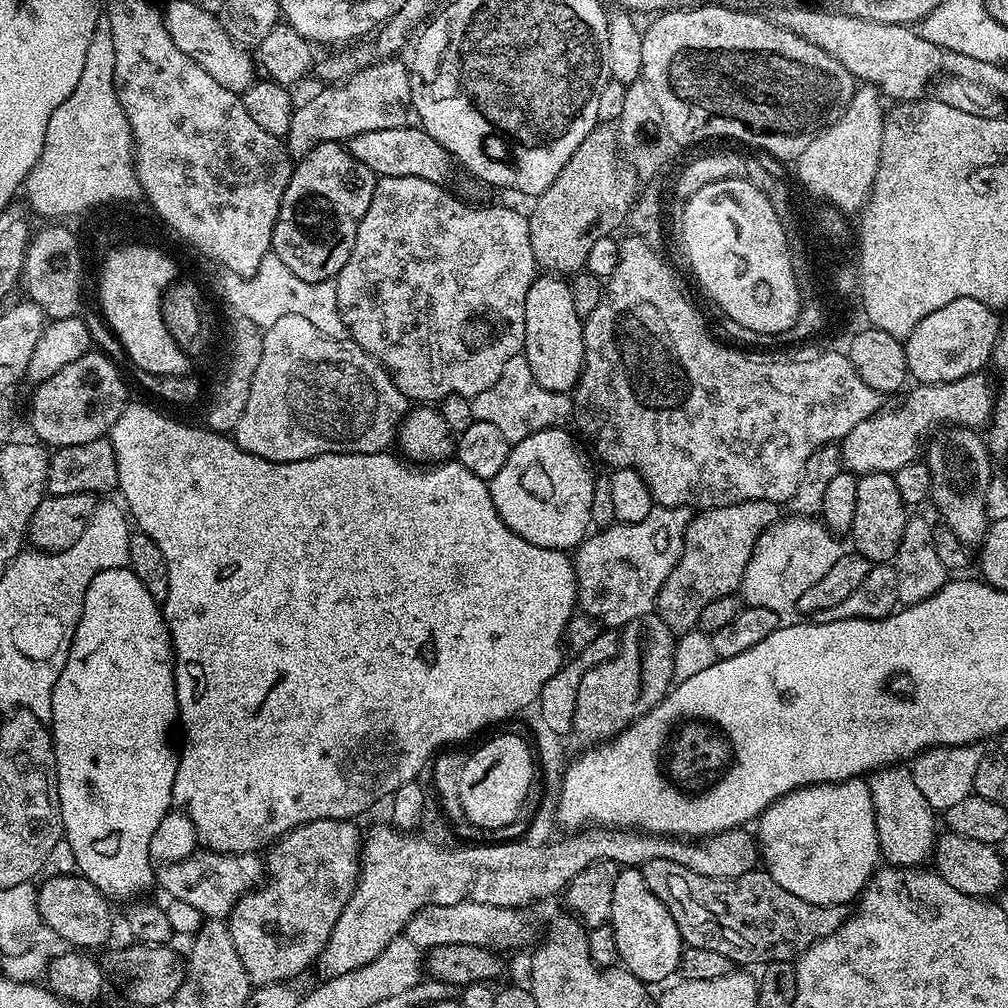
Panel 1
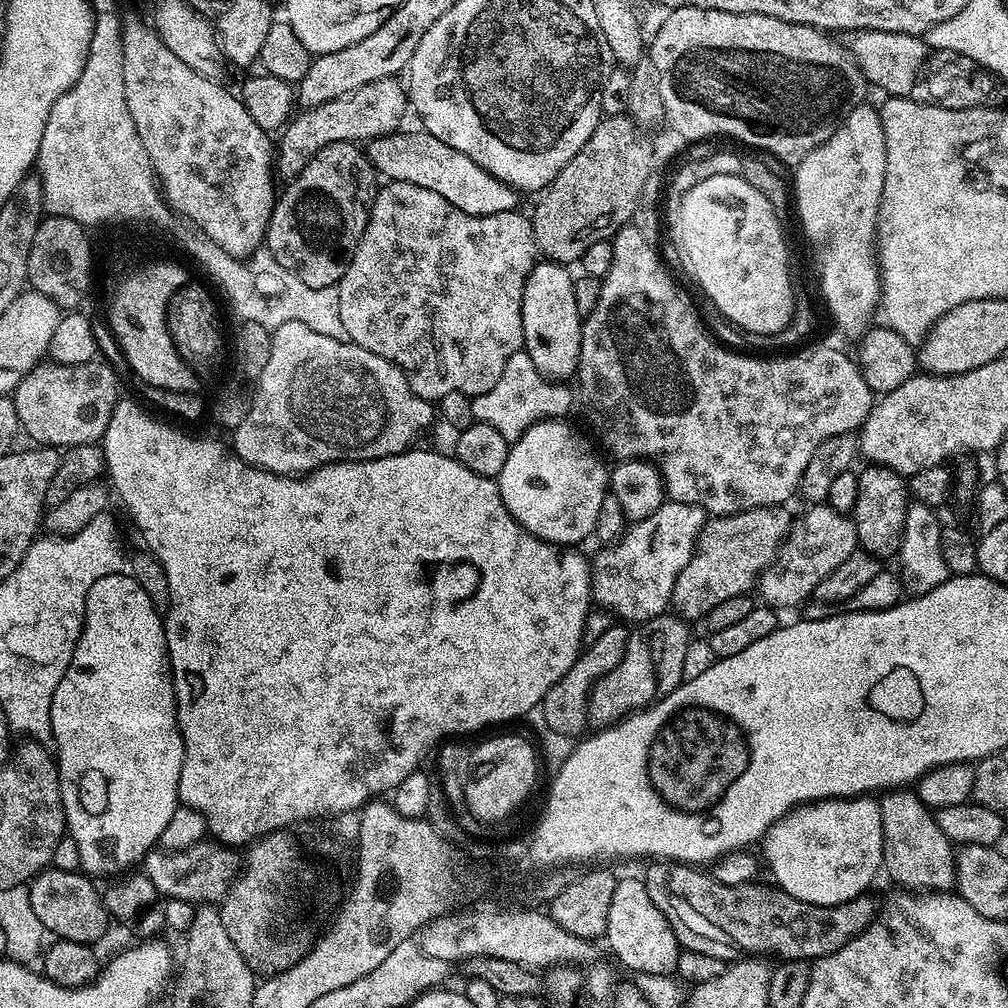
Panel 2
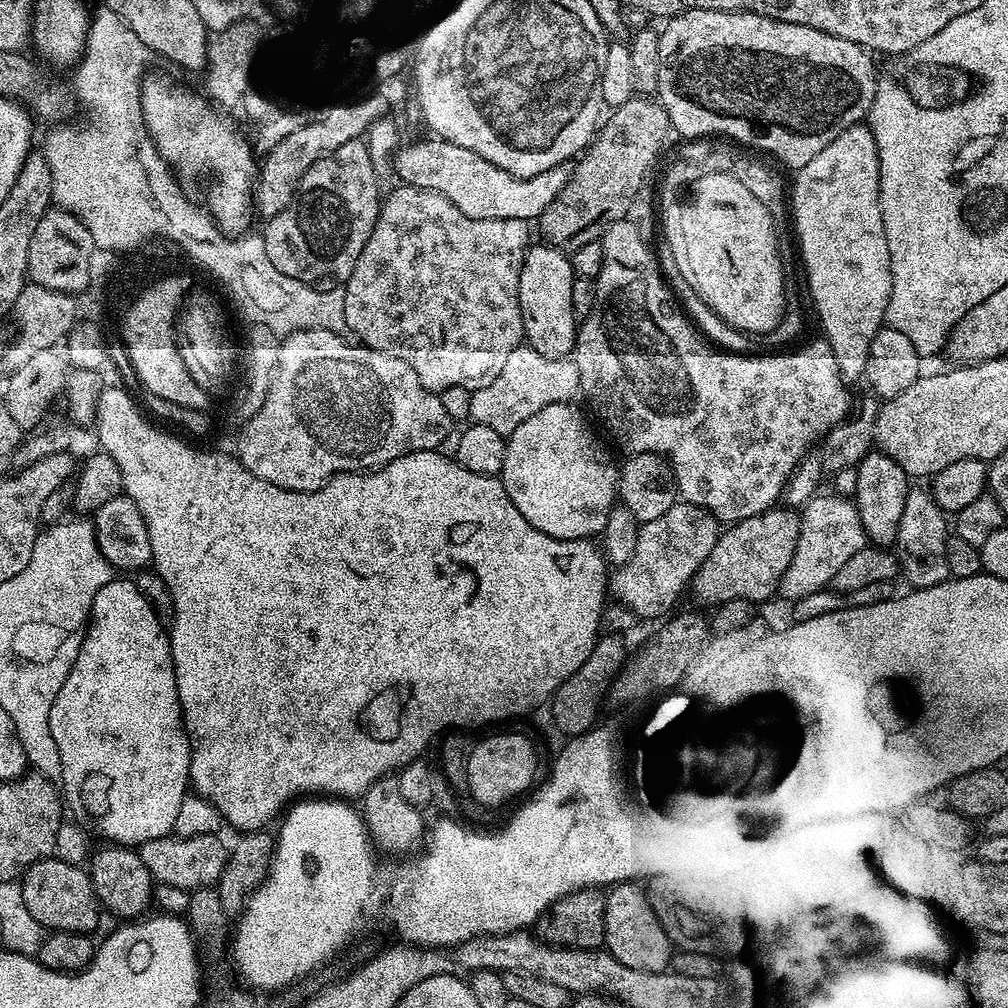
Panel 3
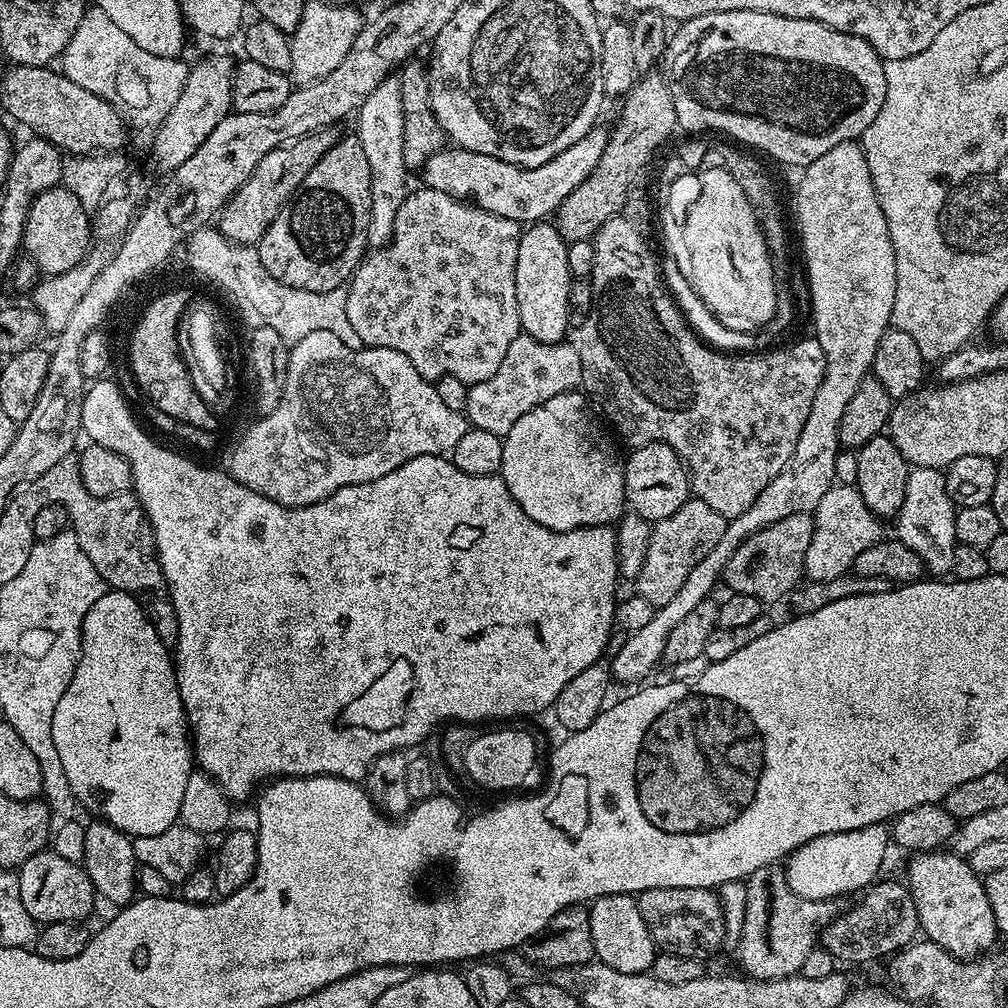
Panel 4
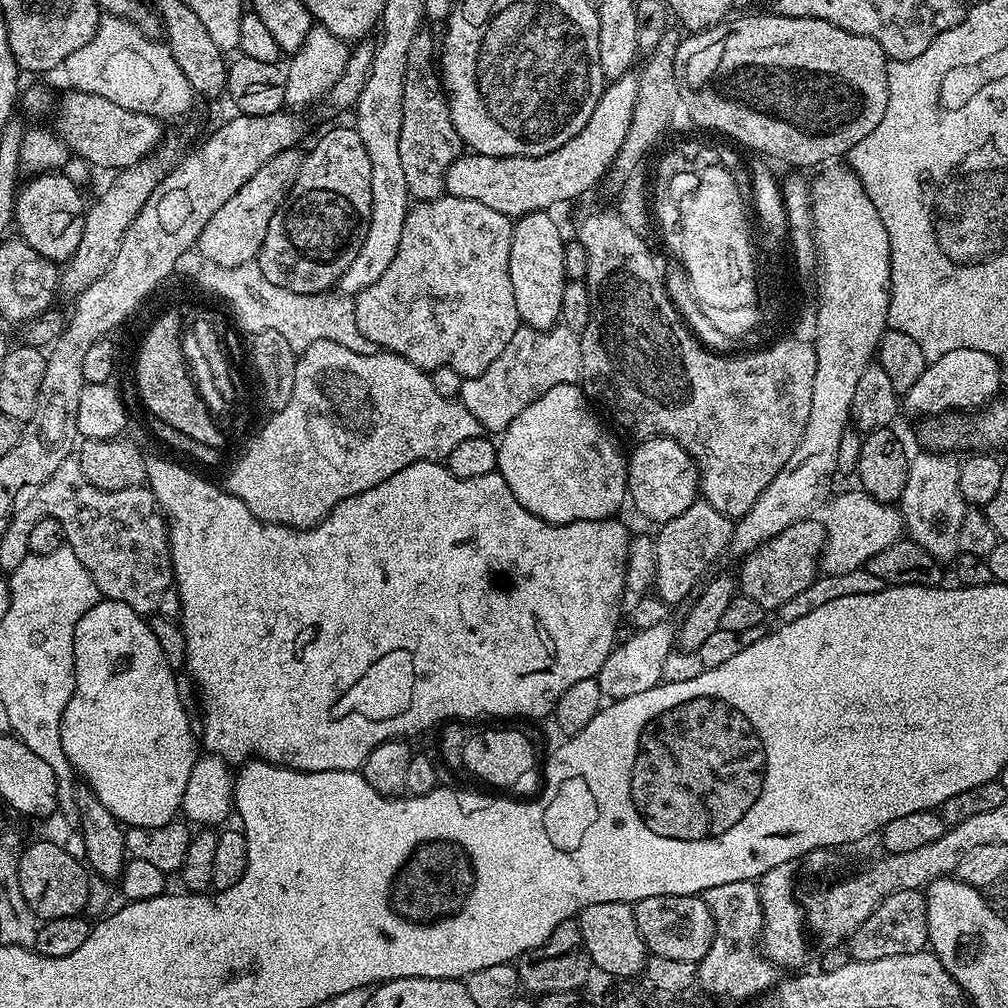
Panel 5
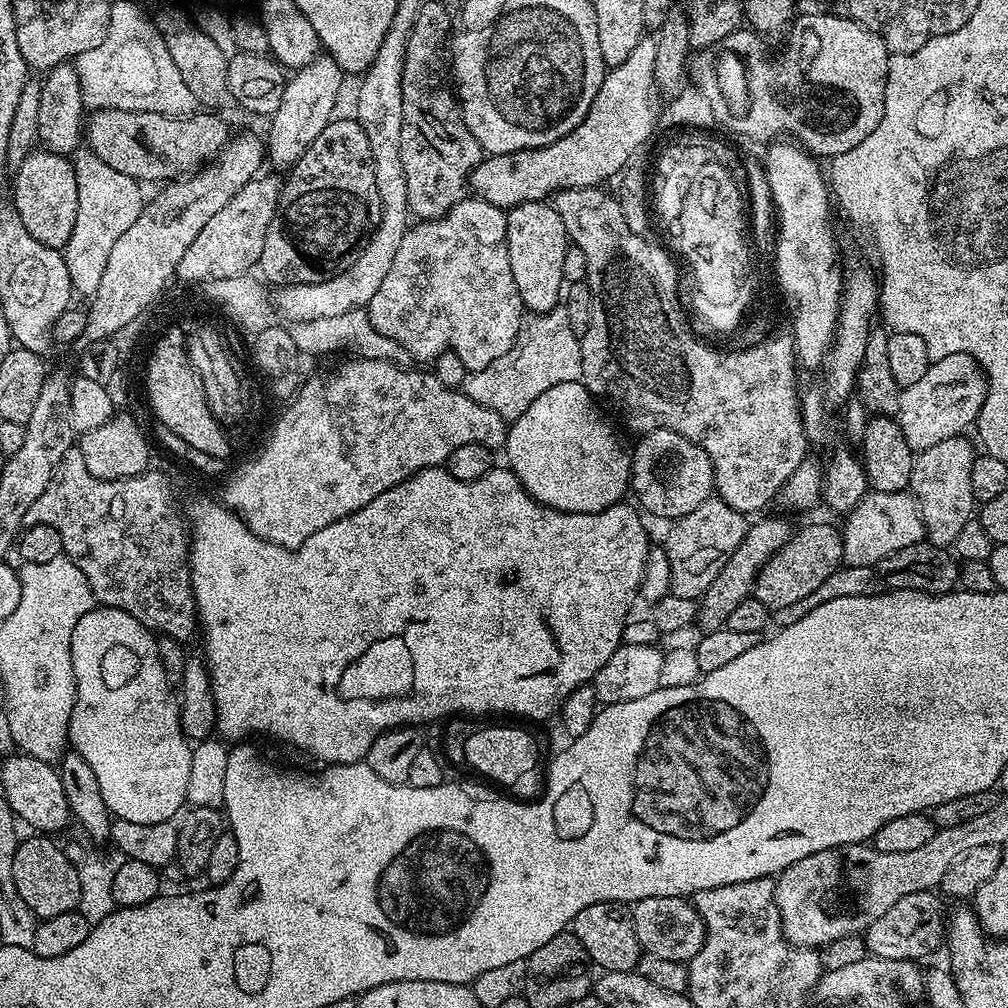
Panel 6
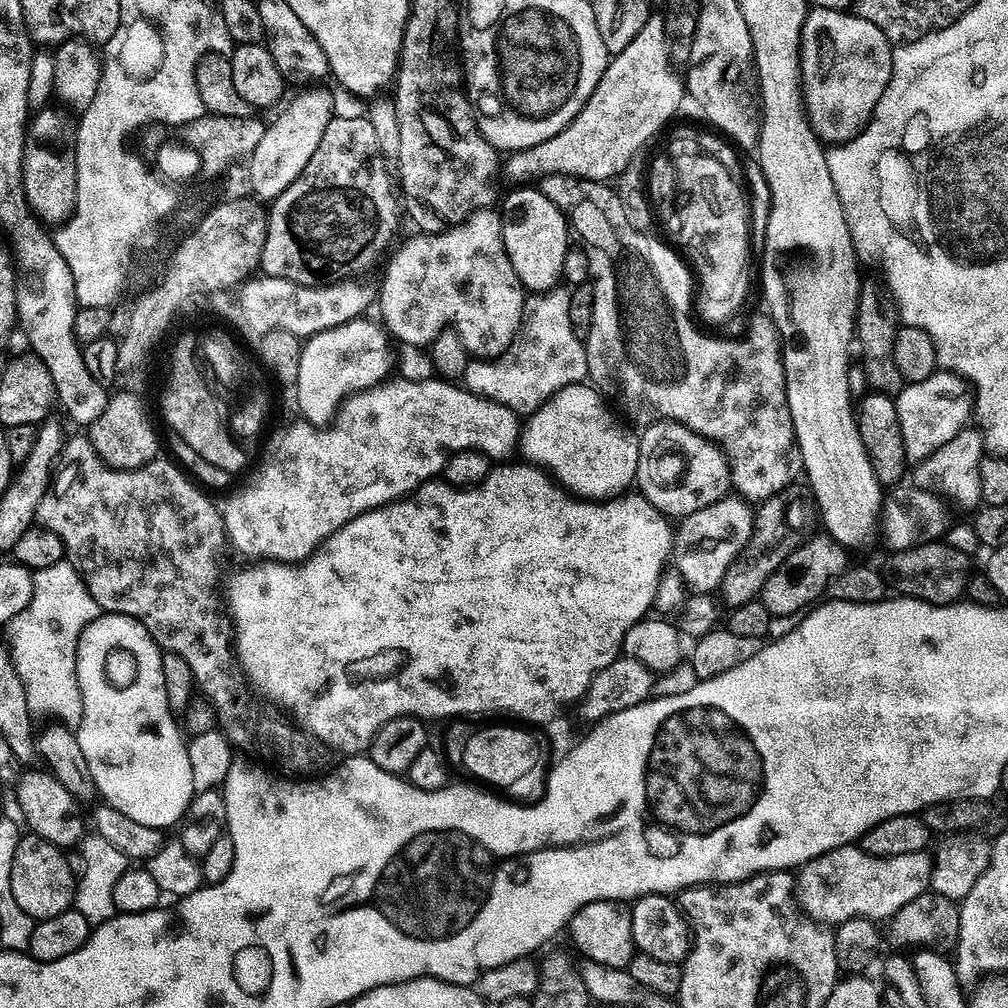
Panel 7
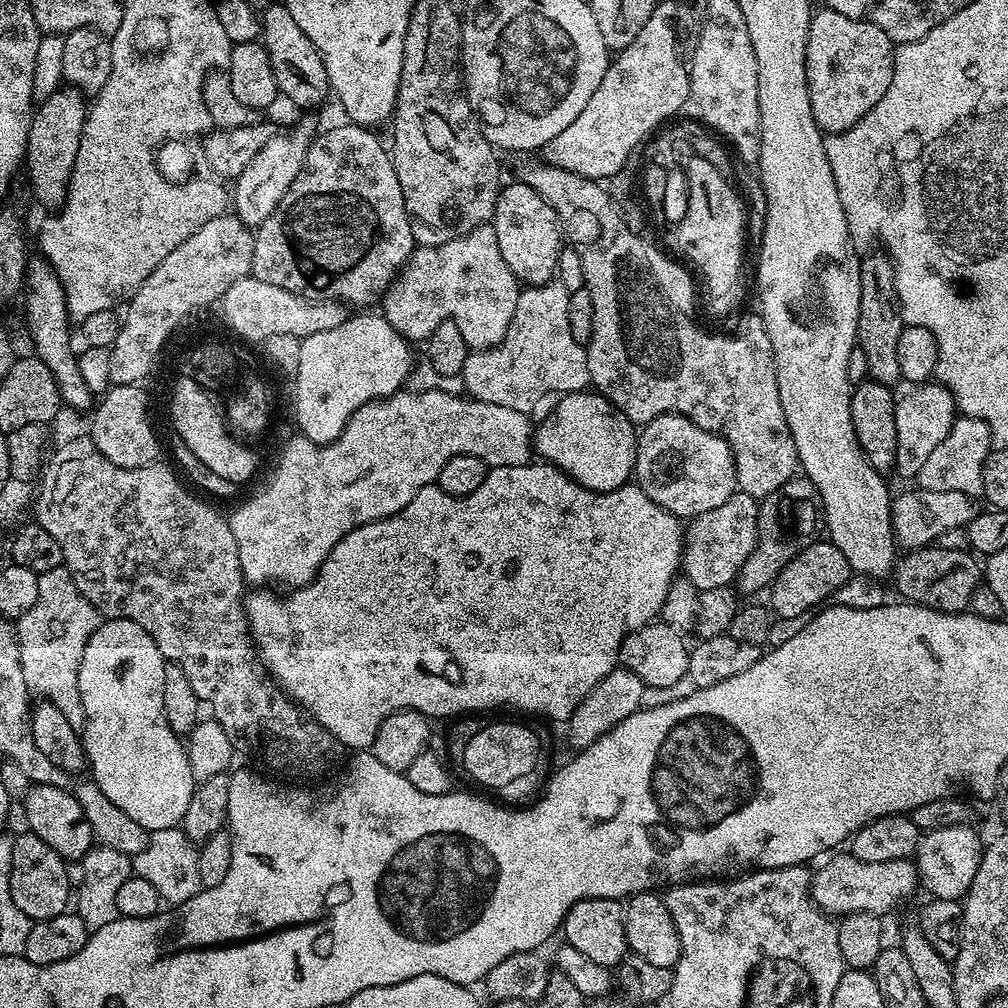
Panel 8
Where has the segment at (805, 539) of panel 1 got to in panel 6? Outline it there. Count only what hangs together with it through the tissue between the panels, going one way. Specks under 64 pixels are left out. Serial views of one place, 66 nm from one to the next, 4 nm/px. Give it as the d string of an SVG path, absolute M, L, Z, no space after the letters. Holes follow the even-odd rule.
M867 491L851 512L843 517L844 564L876 566L890 554L906 550L906 546L925 543L924 519L911 491Z

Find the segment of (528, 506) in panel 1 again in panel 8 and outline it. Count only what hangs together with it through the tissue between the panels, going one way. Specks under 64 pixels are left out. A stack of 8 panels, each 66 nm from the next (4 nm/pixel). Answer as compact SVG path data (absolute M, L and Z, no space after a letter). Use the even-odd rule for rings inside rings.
M595 390L559 397L556 409L534 432L534 452L592 492L609 492L629 483L636 471L637 429L606 396Z

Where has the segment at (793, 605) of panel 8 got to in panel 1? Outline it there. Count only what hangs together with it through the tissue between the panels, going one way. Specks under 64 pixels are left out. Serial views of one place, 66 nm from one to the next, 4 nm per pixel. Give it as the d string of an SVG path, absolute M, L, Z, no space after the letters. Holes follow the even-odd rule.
M751 500L730 506L706 508L693 515L684 535L684 549L680 555L680 561L676 563L674 570L670 570L670 578L666 578L666 582L656 599L655 611L664 619L666 626L672 628L673 633L683 634L695 629L702 609L709 602L714 602L714 598L731 596L739 589L742 574L754 554L754 546L758 542L760 533L775 524L777 520L781 519L781 516L781 505L769 500Z

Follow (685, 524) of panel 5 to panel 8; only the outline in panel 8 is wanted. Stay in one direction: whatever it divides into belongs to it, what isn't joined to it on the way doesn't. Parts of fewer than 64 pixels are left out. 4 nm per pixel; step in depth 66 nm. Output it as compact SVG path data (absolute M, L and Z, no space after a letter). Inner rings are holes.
M737 490L730 499L722 502L714 510L706 510L706 514L695 517L692 525L687 525L684 534L684 554L682 557L683 575L700 592L727 588L733 583L746 558L756 545L756 513L757 497Z

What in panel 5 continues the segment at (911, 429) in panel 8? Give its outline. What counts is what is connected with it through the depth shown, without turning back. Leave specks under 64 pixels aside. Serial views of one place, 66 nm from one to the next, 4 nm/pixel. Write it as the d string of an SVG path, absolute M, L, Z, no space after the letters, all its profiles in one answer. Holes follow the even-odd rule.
M969 347L950 350L929 363L921 378L904 394L902 404L905 409L907 407L916 414L922 414L921 416L943 415L949 410L976 410L989 403L999 393L997 390L1000 377L1000 362L996 356Z

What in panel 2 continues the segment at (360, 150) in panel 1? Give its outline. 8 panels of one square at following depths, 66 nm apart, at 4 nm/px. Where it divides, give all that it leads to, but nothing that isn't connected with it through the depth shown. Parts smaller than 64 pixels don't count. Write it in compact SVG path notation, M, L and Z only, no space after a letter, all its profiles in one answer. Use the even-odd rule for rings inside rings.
M397 130L390 136L377 136L375 140L367 141L368 160L385 181L410 182L414 186L434 190L434 194L442 194L446 202L471 216L517 211L517 189L494 178L494 174L482 170L482 166L478 166L474 158L466 158L462 150L454 150L454 146L438 142L438 138L434 138L429 132L404 131Z

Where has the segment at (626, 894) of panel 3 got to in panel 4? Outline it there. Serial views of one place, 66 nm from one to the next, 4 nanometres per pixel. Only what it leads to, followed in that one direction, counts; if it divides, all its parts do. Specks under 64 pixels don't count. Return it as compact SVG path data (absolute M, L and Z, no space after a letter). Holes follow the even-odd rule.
M610 894L609 896L600 896L591 901L588 908L588 917L590 918L590 938L592 939L592 950L595 959L601 964L610 966L622 974L647 973L655 964L658 955L656 944L652 940L650 930L646 930L646 922L642 922L642 914L636 905L636 896L629 894Z

